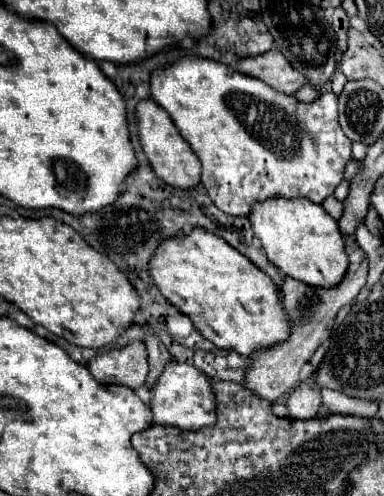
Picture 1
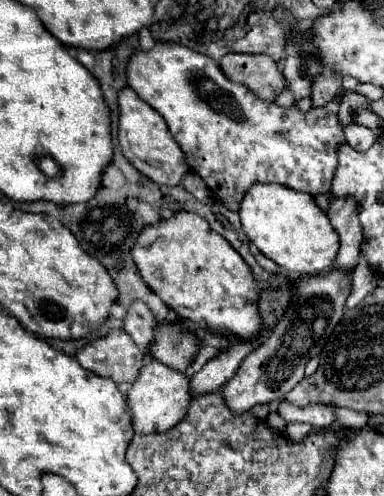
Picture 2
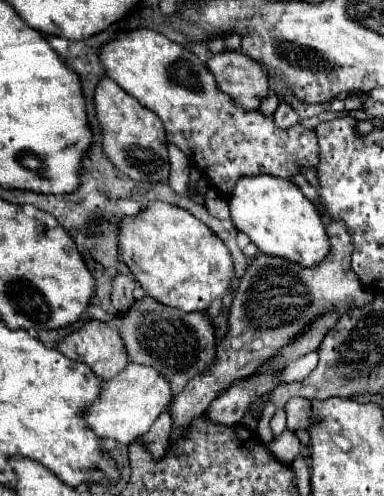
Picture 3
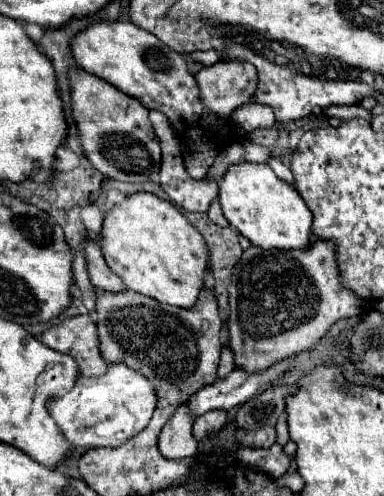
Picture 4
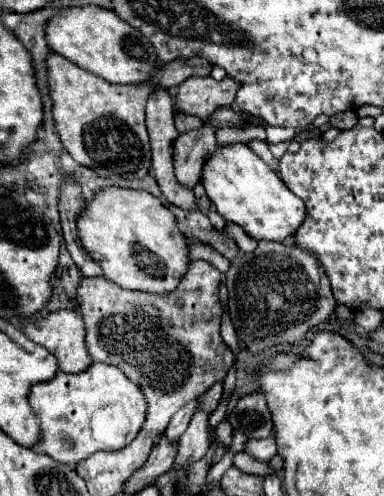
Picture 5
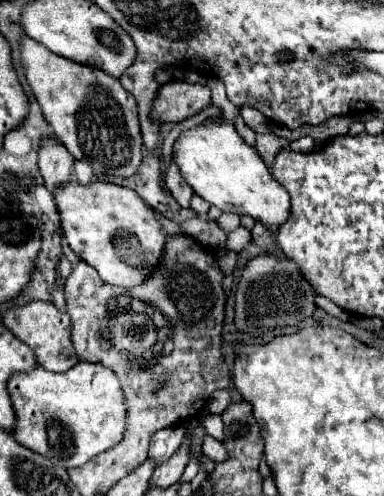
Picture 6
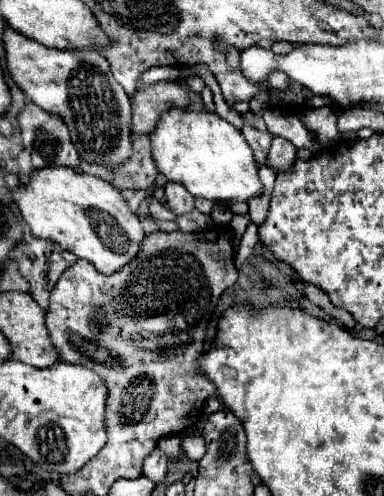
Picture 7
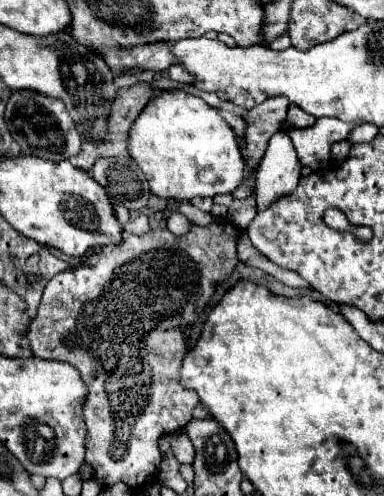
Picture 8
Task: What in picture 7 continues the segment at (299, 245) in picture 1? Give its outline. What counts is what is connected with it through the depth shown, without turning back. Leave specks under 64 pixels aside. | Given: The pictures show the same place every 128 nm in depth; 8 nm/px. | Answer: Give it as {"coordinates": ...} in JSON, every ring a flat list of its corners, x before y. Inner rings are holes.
{"coordinates":[[172,108,162,112,156,128,150,132,150,150,158,174,168,182,182,184,194,198,208,198,214,202,246,202,262,194,258,180,258,164,240,130,228,120,206,110]]}

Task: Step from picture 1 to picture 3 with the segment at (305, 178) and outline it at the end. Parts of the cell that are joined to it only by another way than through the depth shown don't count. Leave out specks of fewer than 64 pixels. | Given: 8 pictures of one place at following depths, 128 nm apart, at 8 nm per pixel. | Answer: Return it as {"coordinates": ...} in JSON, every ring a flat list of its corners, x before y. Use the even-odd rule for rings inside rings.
{"coordinates":[[136,28,116,34,116,38,100,46,98,60,108,78,162,120,168,142,176,144,202,174,214,182,224,198,230,196,240,176,264,172,288,180,298,172,300,164,316,166,318,162,314,130,302,124,280,130,272,118,262,116,258,110,244,112,236,108,232,100,218,90,206,64,188,48,168,40,156,30]]}

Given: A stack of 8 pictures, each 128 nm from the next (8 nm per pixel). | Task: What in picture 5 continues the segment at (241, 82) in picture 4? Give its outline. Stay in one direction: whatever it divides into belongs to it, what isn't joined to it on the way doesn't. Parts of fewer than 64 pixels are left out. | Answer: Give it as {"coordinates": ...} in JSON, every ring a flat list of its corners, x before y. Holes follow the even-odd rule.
{"coordinates":[[192,76,176,88,174,106,176,112,206,118,220,106,232,106,236,98,238,82,232,78,224,78,216,82,212,76,198,78]]}

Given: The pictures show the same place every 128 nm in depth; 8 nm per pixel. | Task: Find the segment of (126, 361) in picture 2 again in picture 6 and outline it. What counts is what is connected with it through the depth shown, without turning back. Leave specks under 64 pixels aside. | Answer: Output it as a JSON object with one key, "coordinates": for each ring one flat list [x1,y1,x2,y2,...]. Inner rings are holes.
{"coordinates":[[34,300,22,306,12,306,2,312,2,324,26,346,30,346,32,352,36,352,36,360,42,368,52,372,64,372,78,362,74,348,70,344,70,318,66,312,56,310,52,302]]}

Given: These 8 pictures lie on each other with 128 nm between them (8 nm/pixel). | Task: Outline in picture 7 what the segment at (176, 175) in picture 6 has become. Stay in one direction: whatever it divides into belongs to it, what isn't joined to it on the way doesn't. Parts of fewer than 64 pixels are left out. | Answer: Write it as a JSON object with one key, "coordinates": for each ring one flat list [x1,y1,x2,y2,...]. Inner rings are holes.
{"coordinates":[[174,182,166,184,164,198,166,198,168,210,176,216,182,216,182,214,188,214,194,210,194,196,188,194,186,188,180,184,174,184]]}

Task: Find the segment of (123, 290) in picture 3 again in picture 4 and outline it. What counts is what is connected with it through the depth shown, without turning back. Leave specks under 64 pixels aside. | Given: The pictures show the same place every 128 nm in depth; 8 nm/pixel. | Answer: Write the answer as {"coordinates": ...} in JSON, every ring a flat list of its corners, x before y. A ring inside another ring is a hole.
{"coordinates":[[84,238,82,240,82,248,84,248,84,254,86,254,86,268,88,268,88,276,90,276,90,282,100,288,100,290,110,290,110,292,120,292,120,290,126,290,122,280,118,276,114,276,112,270,108,270,106,262,104,262,104,256,98,248,96,242,92,242,90,238]]}

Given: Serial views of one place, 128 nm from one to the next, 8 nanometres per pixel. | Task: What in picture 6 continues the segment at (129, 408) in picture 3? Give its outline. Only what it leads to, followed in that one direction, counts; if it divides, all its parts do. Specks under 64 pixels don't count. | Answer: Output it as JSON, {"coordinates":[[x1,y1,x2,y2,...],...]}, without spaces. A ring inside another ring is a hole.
{"coordinates":[[78,362,68,372,48,372,38,366,32,372,14,374,8,380,8,392,16,412,12,438,66,470,86,464,122,440,126,418,122,388,116,374,102,364]]}

